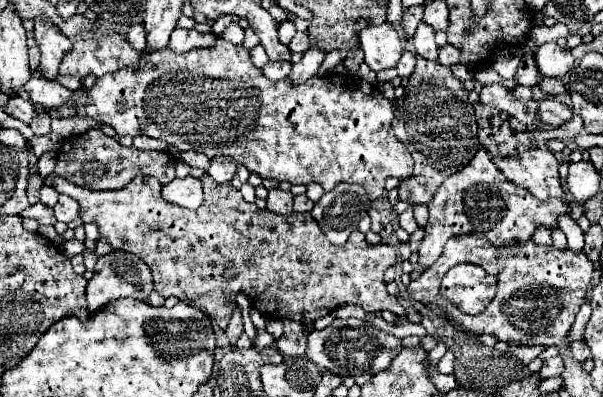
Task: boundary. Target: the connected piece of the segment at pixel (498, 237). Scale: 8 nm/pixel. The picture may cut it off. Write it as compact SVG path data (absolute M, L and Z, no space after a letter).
M480 149L462 171L450 175L440 185L428 203L428 209L430 221L418 251L418 261L422 267L430 267L442 255L442 249L450 237L476 235L496 247L514 247L518 243L528 243L538 227L546 227L550 231L558 229L558 217L570 215L570 205L566 205L562 199L540 201L534 199L534 195L526 195L520 187L514 187L514 183L506 181L484 149Z

